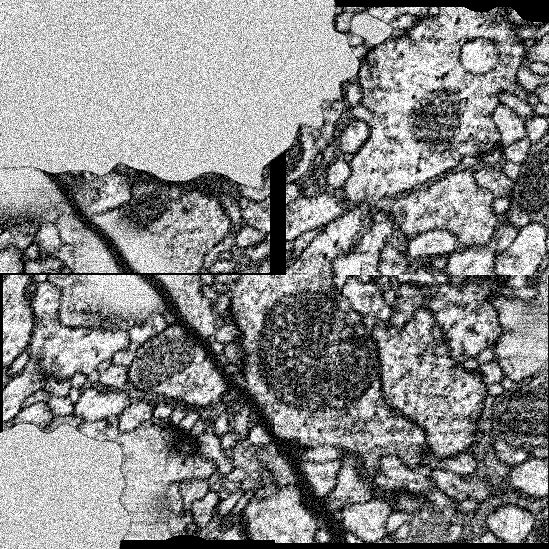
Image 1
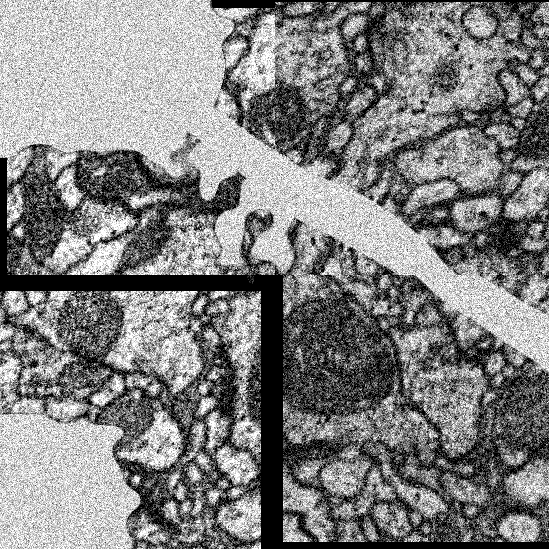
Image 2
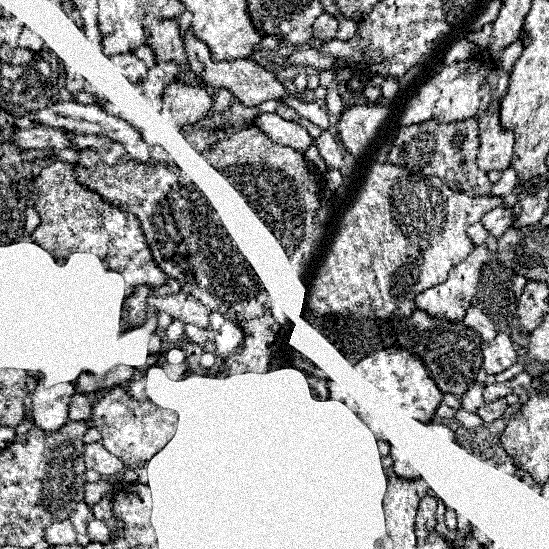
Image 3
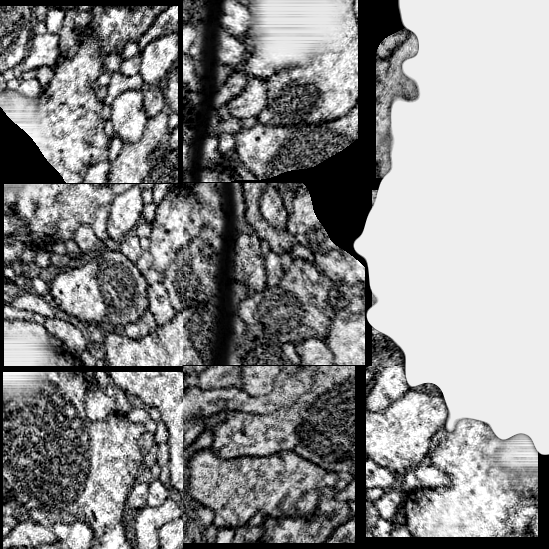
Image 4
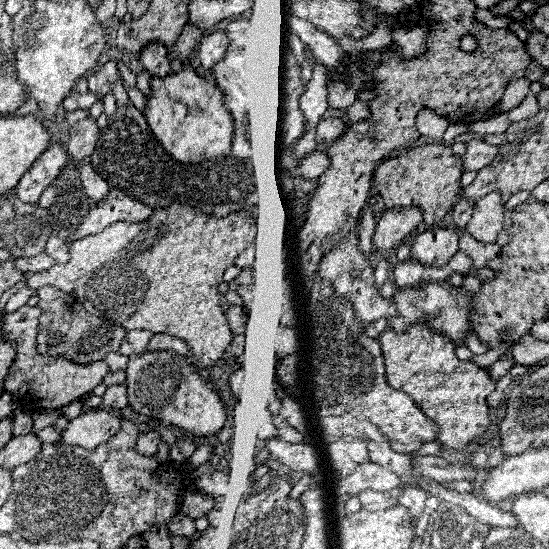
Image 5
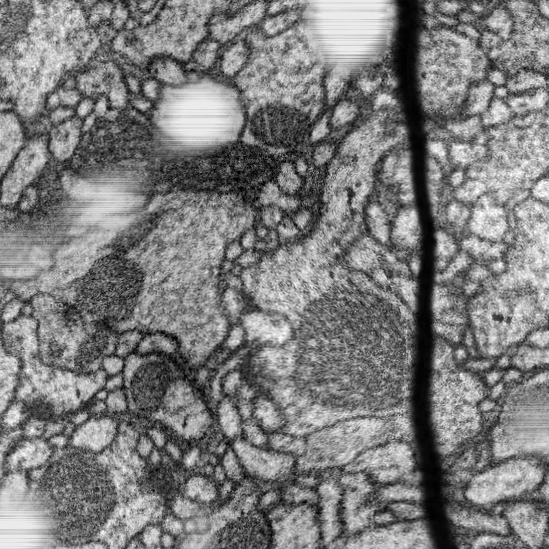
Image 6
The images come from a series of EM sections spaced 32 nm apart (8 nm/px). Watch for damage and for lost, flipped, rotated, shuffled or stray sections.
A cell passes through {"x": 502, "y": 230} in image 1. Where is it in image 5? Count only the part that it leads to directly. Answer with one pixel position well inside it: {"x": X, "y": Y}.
{"x": 462, "y": 212}

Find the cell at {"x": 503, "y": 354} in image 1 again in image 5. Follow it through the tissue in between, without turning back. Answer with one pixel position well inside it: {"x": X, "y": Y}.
{"x": 489, "y": 358}

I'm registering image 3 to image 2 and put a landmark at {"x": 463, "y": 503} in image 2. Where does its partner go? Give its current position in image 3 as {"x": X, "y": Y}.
{"x": 30, "y": 127}

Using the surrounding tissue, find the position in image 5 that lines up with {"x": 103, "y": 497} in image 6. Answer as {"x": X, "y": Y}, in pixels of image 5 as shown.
{"x": 94, "y": 496}

